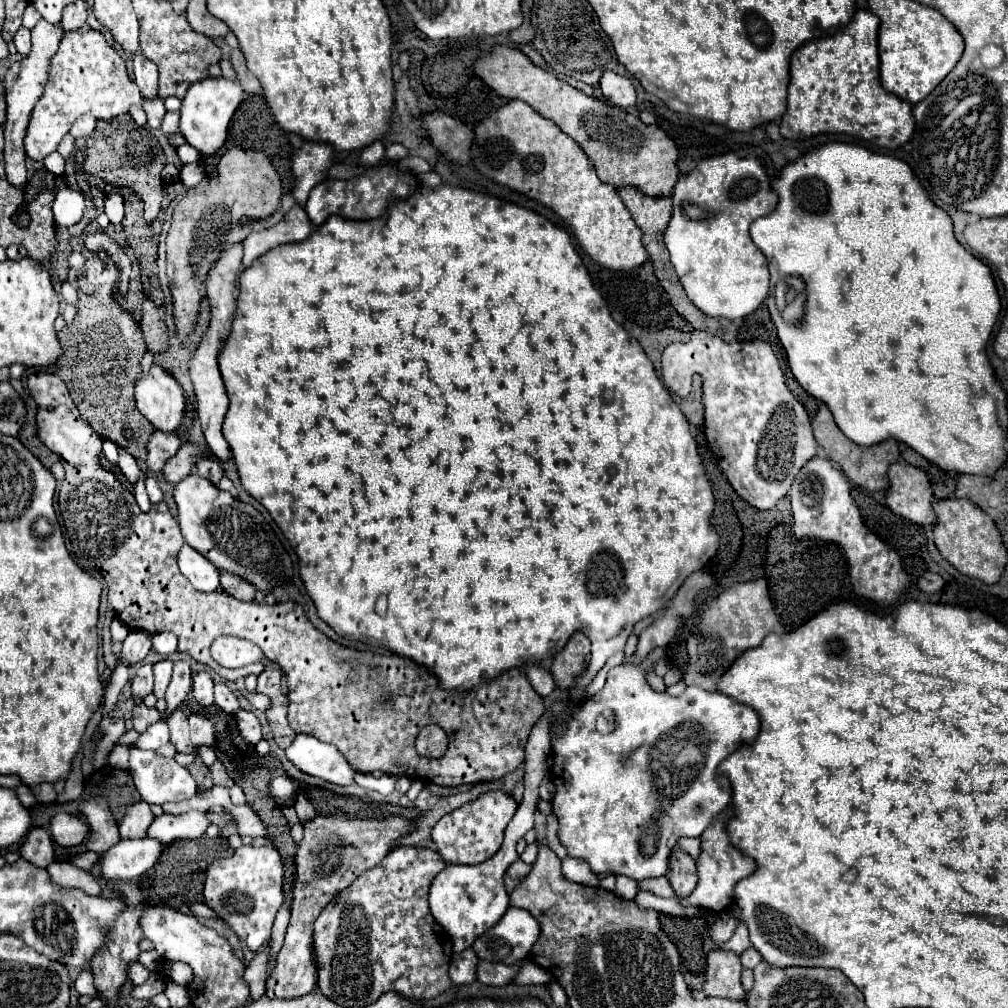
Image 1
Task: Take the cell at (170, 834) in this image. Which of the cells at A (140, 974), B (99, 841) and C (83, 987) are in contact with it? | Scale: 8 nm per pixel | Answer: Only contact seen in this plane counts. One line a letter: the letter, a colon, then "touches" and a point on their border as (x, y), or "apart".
A: apart
B: apart
C: apart

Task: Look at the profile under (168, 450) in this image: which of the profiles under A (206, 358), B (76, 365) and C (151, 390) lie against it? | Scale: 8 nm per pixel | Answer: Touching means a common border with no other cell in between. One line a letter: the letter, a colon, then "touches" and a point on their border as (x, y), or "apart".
A: apart
B: touches (146, 443)
C: touches (166, 431)

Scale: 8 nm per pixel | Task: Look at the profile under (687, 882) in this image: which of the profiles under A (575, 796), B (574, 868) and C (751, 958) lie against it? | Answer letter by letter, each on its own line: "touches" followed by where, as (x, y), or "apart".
A: touches (669, 860)
B: apart
C: apart

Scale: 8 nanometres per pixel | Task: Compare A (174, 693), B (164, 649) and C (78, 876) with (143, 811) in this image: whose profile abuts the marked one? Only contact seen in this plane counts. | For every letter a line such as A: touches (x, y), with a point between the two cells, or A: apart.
A: apart
B: apart
C: apart

